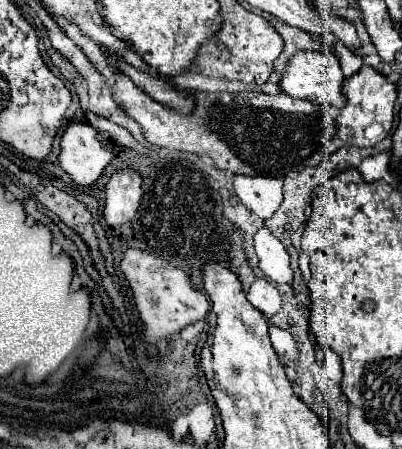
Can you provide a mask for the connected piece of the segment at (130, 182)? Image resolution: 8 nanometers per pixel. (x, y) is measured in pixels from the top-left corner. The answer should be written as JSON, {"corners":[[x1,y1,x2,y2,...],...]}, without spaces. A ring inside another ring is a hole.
{"corners":[[116,170,106,184,104,218,110,226,130,222,140,206,142,178,134,170]]}

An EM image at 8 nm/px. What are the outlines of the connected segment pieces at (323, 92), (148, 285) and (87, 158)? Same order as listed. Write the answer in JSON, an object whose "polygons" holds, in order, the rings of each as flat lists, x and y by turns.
{"polygons":[[[296,52,280,78,280,90,292,98,306,98,314,104,322,106,344,106,346,98,342,98,342,82,344,74,340,70,338,58,332,52]],[[128,248,122,256,120,272,130,284,130,290,136,300,136,310,144,324,142,330,144,330,146,342,152,346,156,346,162,340,168,340,172,334,182,332,186,326,204,320,204,316,210,310,208,298,204,296,204,292,194,290,188,274,180,268,166,264,158,256,146,254,136,248]],[[68,124,60,142,58,162,72,182,90,186,114,158,110,146,102,142,102,136,90,124]]]}

